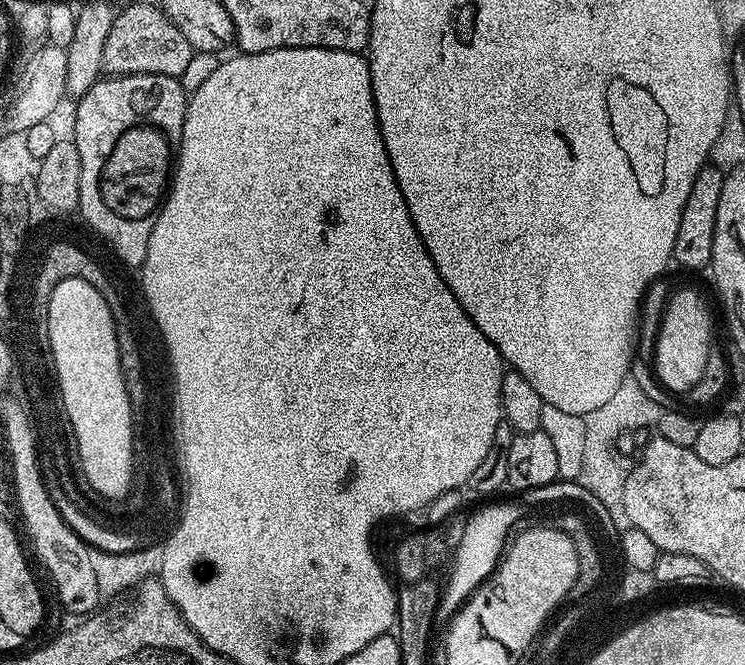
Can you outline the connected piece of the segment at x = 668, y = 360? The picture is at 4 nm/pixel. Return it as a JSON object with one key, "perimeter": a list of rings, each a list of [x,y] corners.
{"perimeter":[[[684,288],[676,292],[668,300],[664,308],[664,317],[660,320],[660,333],[656,336],[656,376],[672,392],[691,393],[694,382],[702,378],[702,370],[706,367],[706,358],[710,358],[710,350],[714,346],[712,340],[712,316],[708,313],[708,304],[692,288]]]}

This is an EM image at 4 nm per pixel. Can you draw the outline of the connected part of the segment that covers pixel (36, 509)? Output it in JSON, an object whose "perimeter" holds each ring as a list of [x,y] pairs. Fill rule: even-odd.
{"perimeter":[[[11,453],[8,459],[20,516],[24,520],[26,532],[30,536],[32,548],[39,562],[54,580],[61,604],[68,611],[78,614],[77,616],[93,613],[99,607],[97,604],[102,596],[102,589],[89,561],[89,545],[58,513],[58,508],[50,499],[47,483],[40,478],[37,468],[32,469],[31,461],[23,459],[19,453]]]}

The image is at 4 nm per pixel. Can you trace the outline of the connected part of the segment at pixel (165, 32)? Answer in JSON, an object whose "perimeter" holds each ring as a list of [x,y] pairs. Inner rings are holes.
{"perimeter":[[[132,4],[117,11],[110,34],[106,34],[106,47],[102,49],[103,71],[108,76],[149,72],[179,78],[182,70],[186,70],[194,51],[190,42],[186,42],[186,38],[182,38],[182,30],[166,18],[163,8],[152,4]]]}

